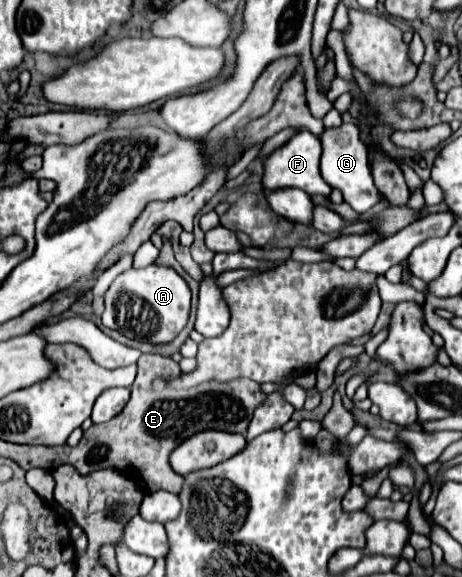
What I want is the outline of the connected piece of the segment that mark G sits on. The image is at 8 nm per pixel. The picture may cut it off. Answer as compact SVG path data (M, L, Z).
M343 122L339 128L325 128L325 134L321 136L323 144L323 156L321 156L321 176L331 186L341 190L343 200L359 214L371 210L375 204L381 202L381 192L375 188L371 168L369 168L369 156L367 146L359 138L359 128L353 122Z

